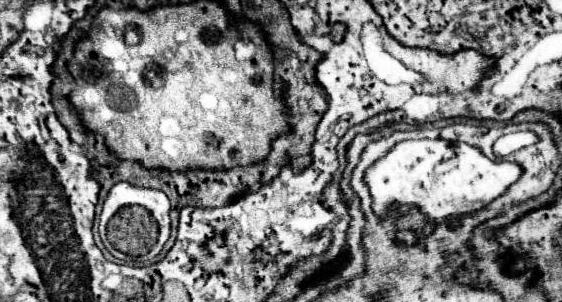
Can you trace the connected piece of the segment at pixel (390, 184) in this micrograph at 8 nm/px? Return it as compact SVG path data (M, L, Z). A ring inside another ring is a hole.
M419 139L419 141L403 141L397 143L383 159L379 159L375 165L371 165L365 171L365 181L369 185L369 193L373 197L373 211L377 215L383 215L385 207L393 201L399 201L403 205L417 205L423 213L427 213L431 219L443 219L449 215L469 213L497 195L501 195L517 177L521 175L519 165L509 161L491 161L487 159L479 149L469 147L465 143L449 143L443 139Z

